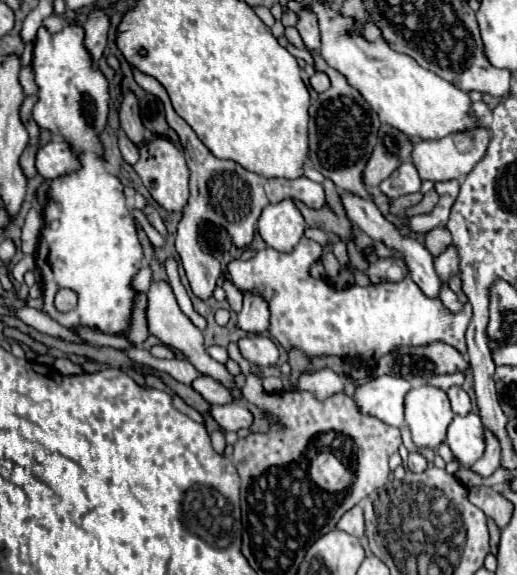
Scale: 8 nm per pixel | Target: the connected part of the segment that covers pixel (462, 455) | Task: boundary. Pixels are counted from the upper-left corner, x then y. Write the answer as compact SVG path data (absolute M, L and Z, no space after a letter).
M477 412L467 416L455 416L447 430L447 444L461 464L477 462L485 452L483 422Z

